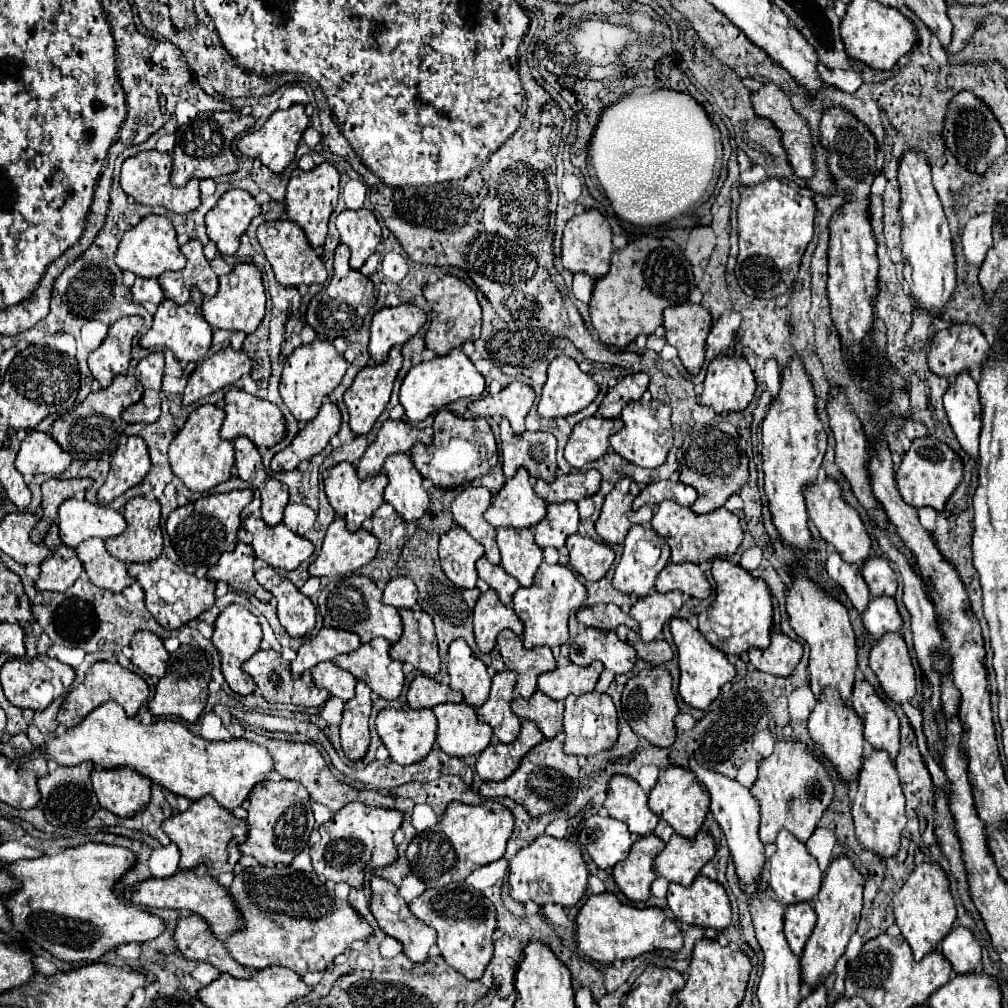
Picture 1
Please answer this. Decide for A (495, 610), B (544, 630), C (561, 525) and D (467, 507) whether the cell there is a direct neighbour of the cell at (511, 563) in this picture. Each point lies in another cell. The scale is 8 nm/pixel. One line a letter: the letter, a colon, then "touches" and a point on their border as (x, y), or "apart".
A: apart
B: touches (533, 577)
C: touches (535, 539)
D: touches (498, 547)

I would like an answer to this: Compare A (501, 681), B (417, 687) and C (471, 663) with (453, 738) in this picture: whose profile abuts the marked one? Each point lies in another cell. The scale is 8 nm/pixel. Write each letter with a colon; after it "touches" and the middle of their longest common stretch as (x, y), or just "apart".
A: touches (483, 722)
B: touches (448, 702)
C: touches (469, 704)

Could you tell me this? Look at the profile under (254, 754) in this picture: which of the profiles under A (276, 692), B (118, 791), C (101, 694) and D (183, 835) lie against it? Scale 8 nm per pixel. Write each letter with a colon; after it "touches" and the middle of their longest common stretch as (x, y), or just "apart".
A: apart
B: touches (128, 767)
C: touches (98, 706)
D: touches (215, 800)

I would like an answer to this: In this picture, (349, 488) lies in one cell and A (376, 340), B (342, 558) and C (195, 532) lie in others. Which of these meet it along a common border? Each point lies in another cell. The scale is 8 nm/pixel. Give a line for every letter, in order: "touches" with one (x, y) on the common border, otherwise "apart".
A: apart
B: touches (347, 527)
C: apart

